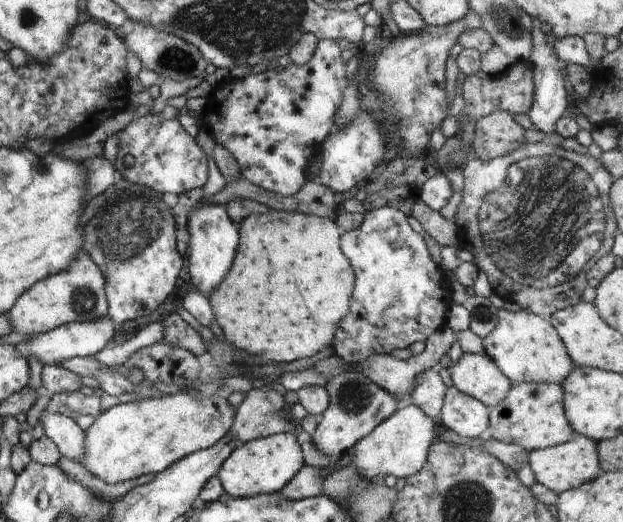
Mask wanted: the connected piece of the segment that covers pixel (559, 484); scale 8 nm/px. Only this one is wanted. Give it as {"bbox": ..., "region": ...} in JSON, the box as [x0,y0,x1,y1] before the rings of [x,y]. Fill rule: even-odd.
{"bbox":[527,433,602,494],"region":[[[576,433],[570,441],[549,448],[532,450],[527,456],[529,457],[527,463],[533,471],[536,482],[545,485],[557,494],[577,488],[579,485],[596,479],[602,473],[598,442]]]}

